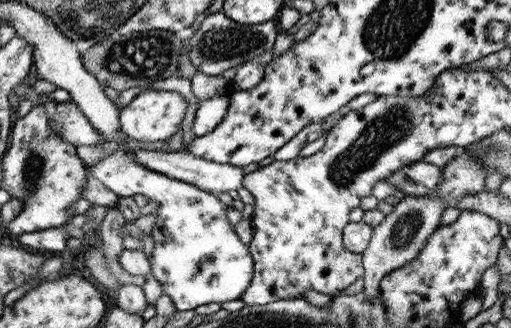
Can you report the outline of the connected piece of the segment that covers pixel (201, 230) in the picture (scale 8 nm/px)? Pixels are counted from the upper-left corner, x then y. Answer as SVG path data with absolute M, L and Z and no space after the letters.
M114 150L88 169L117 198L142 195L158 204L156 222L150 233L154 247L148 261L154 279L177 311L239 299L250 283L253 259L228 221L229 207L215 194L146 169L135 162L131 153L121 150Z

